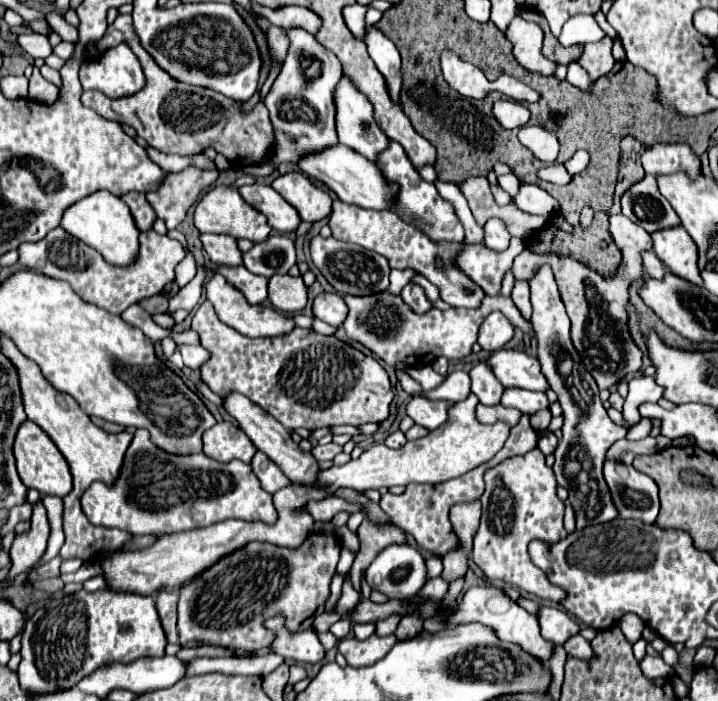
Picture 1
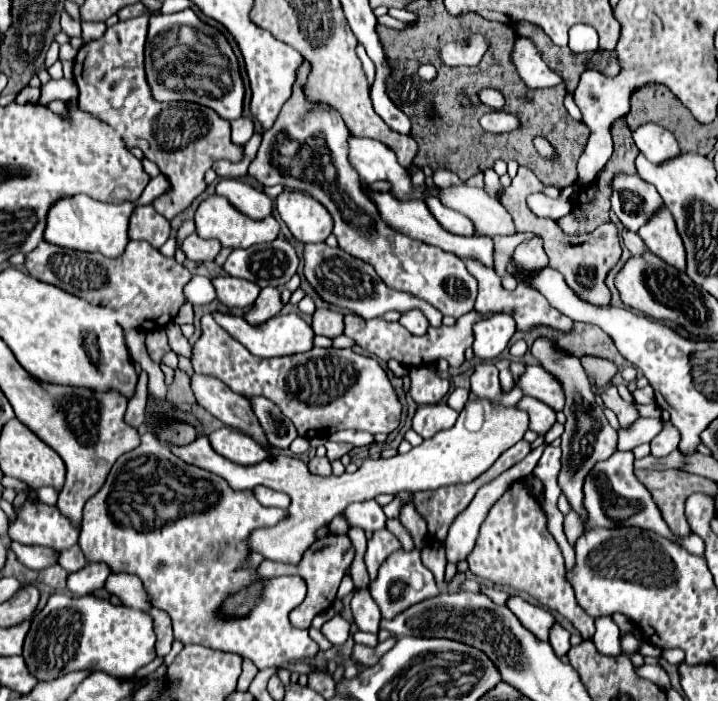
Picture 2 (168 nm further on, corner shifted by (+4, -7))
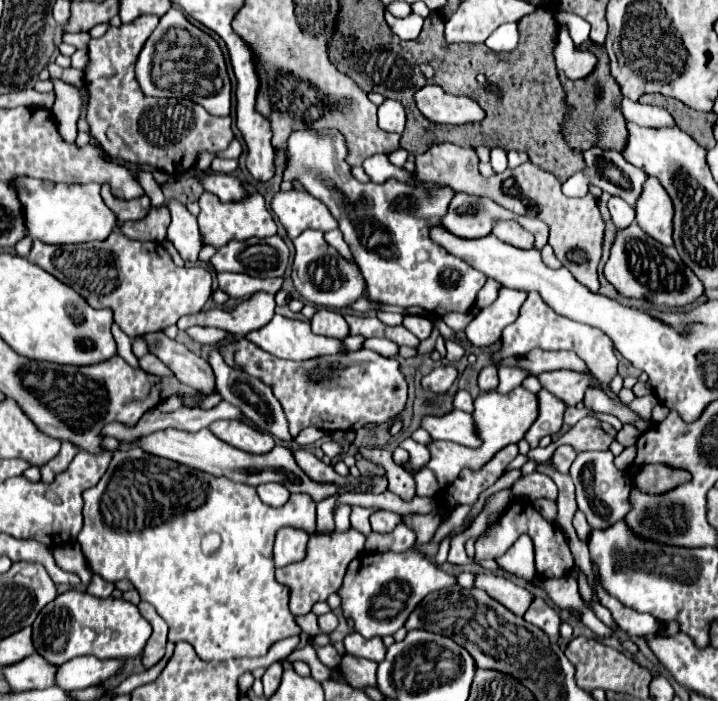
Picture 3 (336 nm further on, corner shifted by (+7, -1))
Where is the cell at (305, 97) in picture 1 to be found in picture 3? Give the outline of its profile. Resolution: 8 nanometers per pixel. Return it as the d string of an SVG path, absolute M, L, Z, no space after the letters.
M292 132L288 138L288 168L284 180L298 180L312 196L330 208L368 284L370 298L402 308L418 306L430 314L436 312L438 316L468 312L476 302L476 294L486 284L486 276L430 238L430 230L442 226L454 190L450 186L426 190L412 184L400 184L398 180L362 184L352 178L344 158L346 144L340 132Z

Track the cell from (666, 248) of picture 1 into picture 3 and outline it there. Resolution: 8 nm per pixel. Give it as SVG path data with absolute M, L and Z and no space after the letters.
M648 176L644 182L640 200L636 202L636 222L638 226L656 238L658 242L672 246L672 216L674 206L660 182L656 182L654 176Z

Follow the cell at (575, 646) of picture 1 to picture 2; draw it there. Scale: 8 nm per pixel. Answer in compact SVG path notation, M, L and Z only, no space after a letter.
M555 624L553 628L551 628L551 638L549 638L549 642L551 642L551 646L553 646L553 650L555 650L555 654L561 658L561 656L565 656L569 650L571 650L571 642L569 642L569 632L563 628L563 626L559 626L559 624Z

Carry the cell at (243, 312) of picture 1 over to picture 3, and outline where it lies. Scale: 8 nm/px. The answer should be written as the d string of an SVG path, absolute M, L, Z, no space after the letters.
M278 314L264 328L260 328L256 332L250 332L248 340L254 342L256 346L260 346L262 350L270 352L272 356L284 358L284 360L312 360L316 356L328 356L328 354L348 352L346 346L340 340L314 334L310 330L310 322L308 320L292 320L292 318L284 318L284 316L278 316Z

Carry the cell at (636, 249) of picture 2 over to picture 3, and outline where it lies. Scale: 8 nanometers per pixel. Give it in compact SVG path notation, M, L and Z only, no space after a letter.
M612 196L608 200L608 210L610 210L612 222L616 224L618 230L622 230L622 228L626 228L626 226L630 226L634 222L634 216L636 216L634 208L630 204L626 204L620 196L616 196L616 198Z

